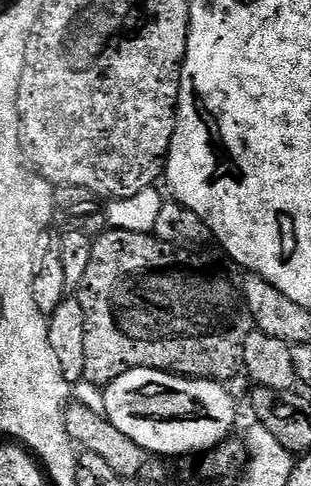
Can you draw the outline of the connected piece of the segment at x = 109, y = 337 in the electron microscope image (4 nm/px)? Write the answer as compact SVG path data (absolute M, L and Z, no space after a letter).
M115 229L105 230L92 240L93 253L90 263L82 277L82 285L78 298L82 305L82 313L86 313L86 369L83 380L101 389L113 383L122 373L133 371L139 367L155 371L169 371L172 375L183 375L186 379L212 379L215 383L227 384L236 374L244 371L244 354L246 353L246 337L254 330L250 305L246 305L246 297L241 280L232 276L233 268L215 267L212 263L200 264L193 252L188 249L173 247L171 243L163 243L155 235L146 232L128 232Z

